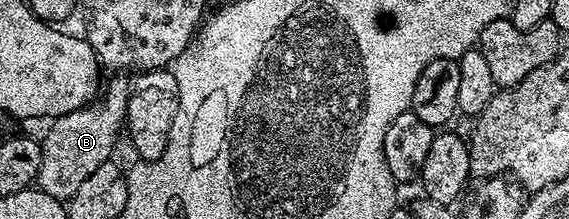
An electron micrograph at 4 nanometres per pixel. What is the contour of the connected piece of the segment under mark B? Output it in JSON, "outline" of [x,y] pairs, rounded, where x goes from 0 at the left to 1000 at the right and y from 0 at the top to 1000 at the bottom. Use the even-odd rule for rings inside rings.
{"outline":[[[202,342],[195,374],[186,374],[178,438],[162,461],[148,498],[116,516],[88,557],[90,594],[83,630],[74,630],[76,703],[72,708],[72,781],[65,854],[79,890],[112,927],[135,890],[142,836],[178,763],[178,744],[197,731],[204,708],[202,658],[209,644],[223,543],[223,475],[230,434],[230,397],[221,347]]]}

